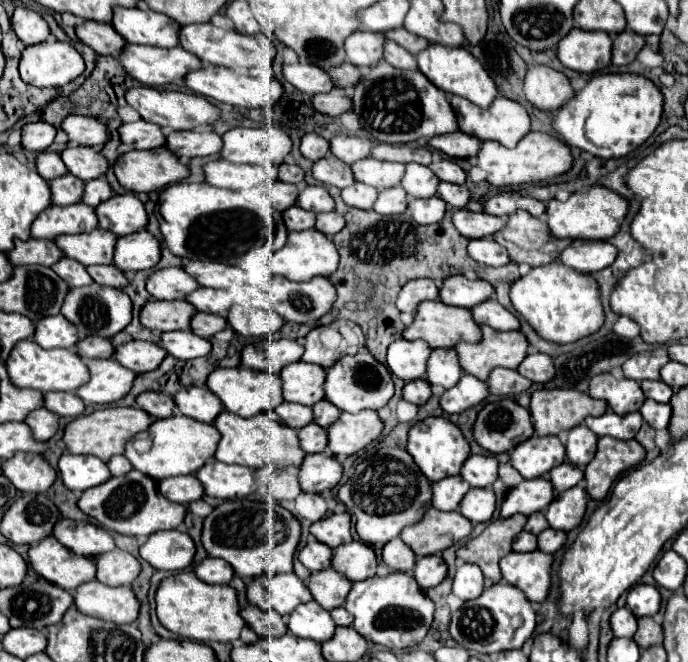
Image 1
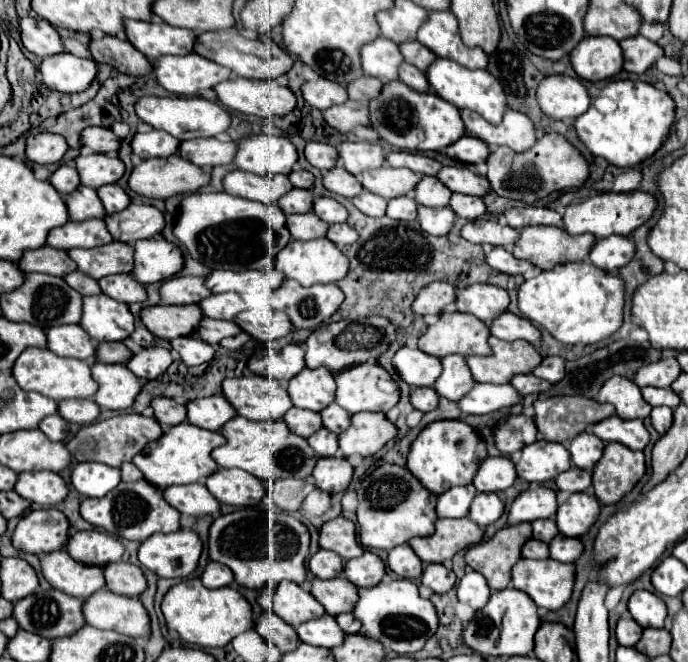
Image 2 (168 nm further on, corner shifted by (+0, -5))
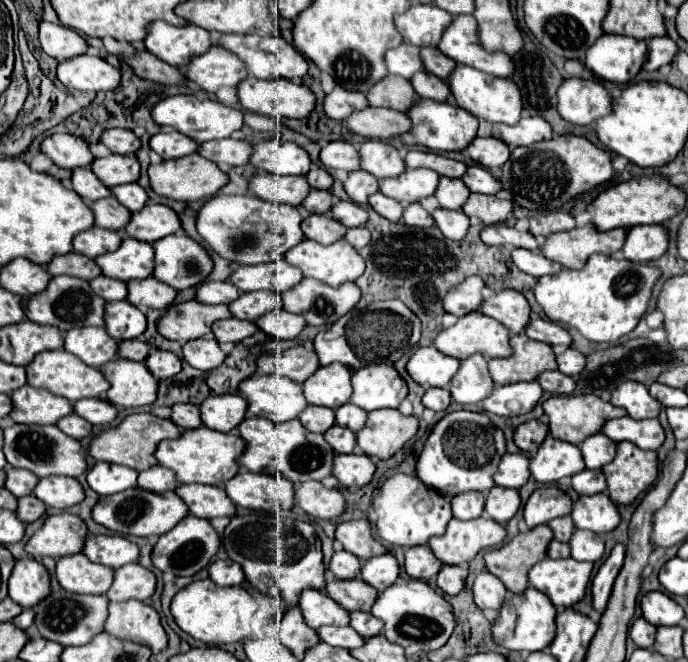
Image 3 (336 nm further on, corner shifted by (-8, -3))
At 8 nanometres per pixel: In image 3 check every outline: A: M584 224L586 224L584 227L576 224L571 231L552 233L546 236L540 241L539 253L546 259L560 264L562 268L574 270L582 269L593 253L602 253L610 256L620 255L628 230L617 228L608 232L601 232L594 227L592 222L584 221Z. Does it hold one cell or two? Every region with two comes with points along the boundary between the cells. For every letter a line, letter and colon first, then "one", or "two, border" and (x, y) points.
A: one

